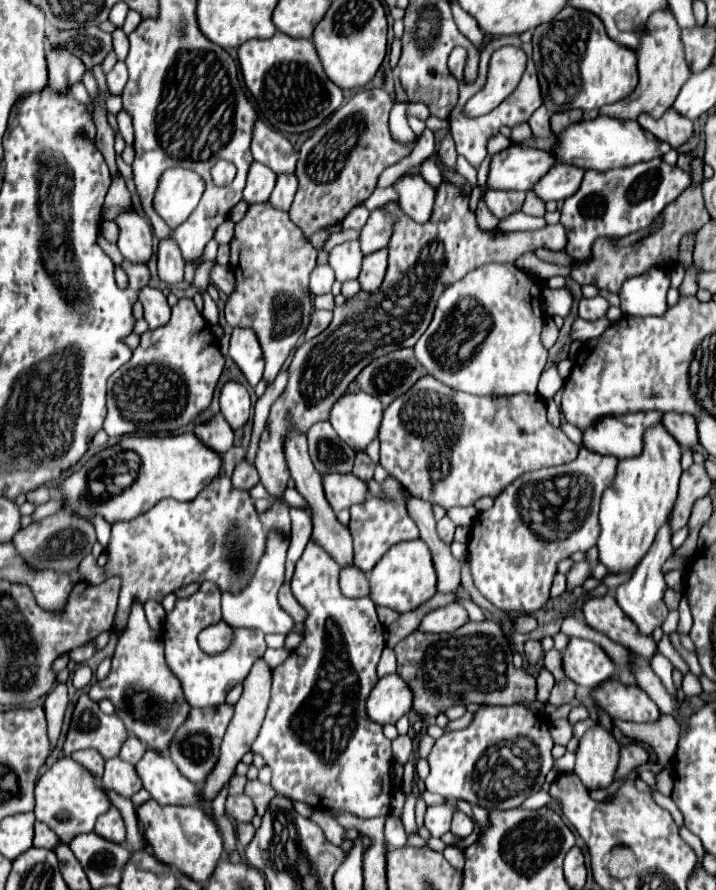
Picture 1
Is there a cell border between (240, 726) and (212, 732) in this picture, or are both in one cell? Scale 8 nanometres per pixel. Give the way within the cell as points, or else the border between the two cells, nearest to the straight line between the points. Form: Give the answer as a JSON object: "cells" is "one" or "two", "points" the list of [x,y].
{"cells":"two","points":[[200,786],[203,785],[204,780],[216,765],[224,734],[234,715],[235,705]]}

